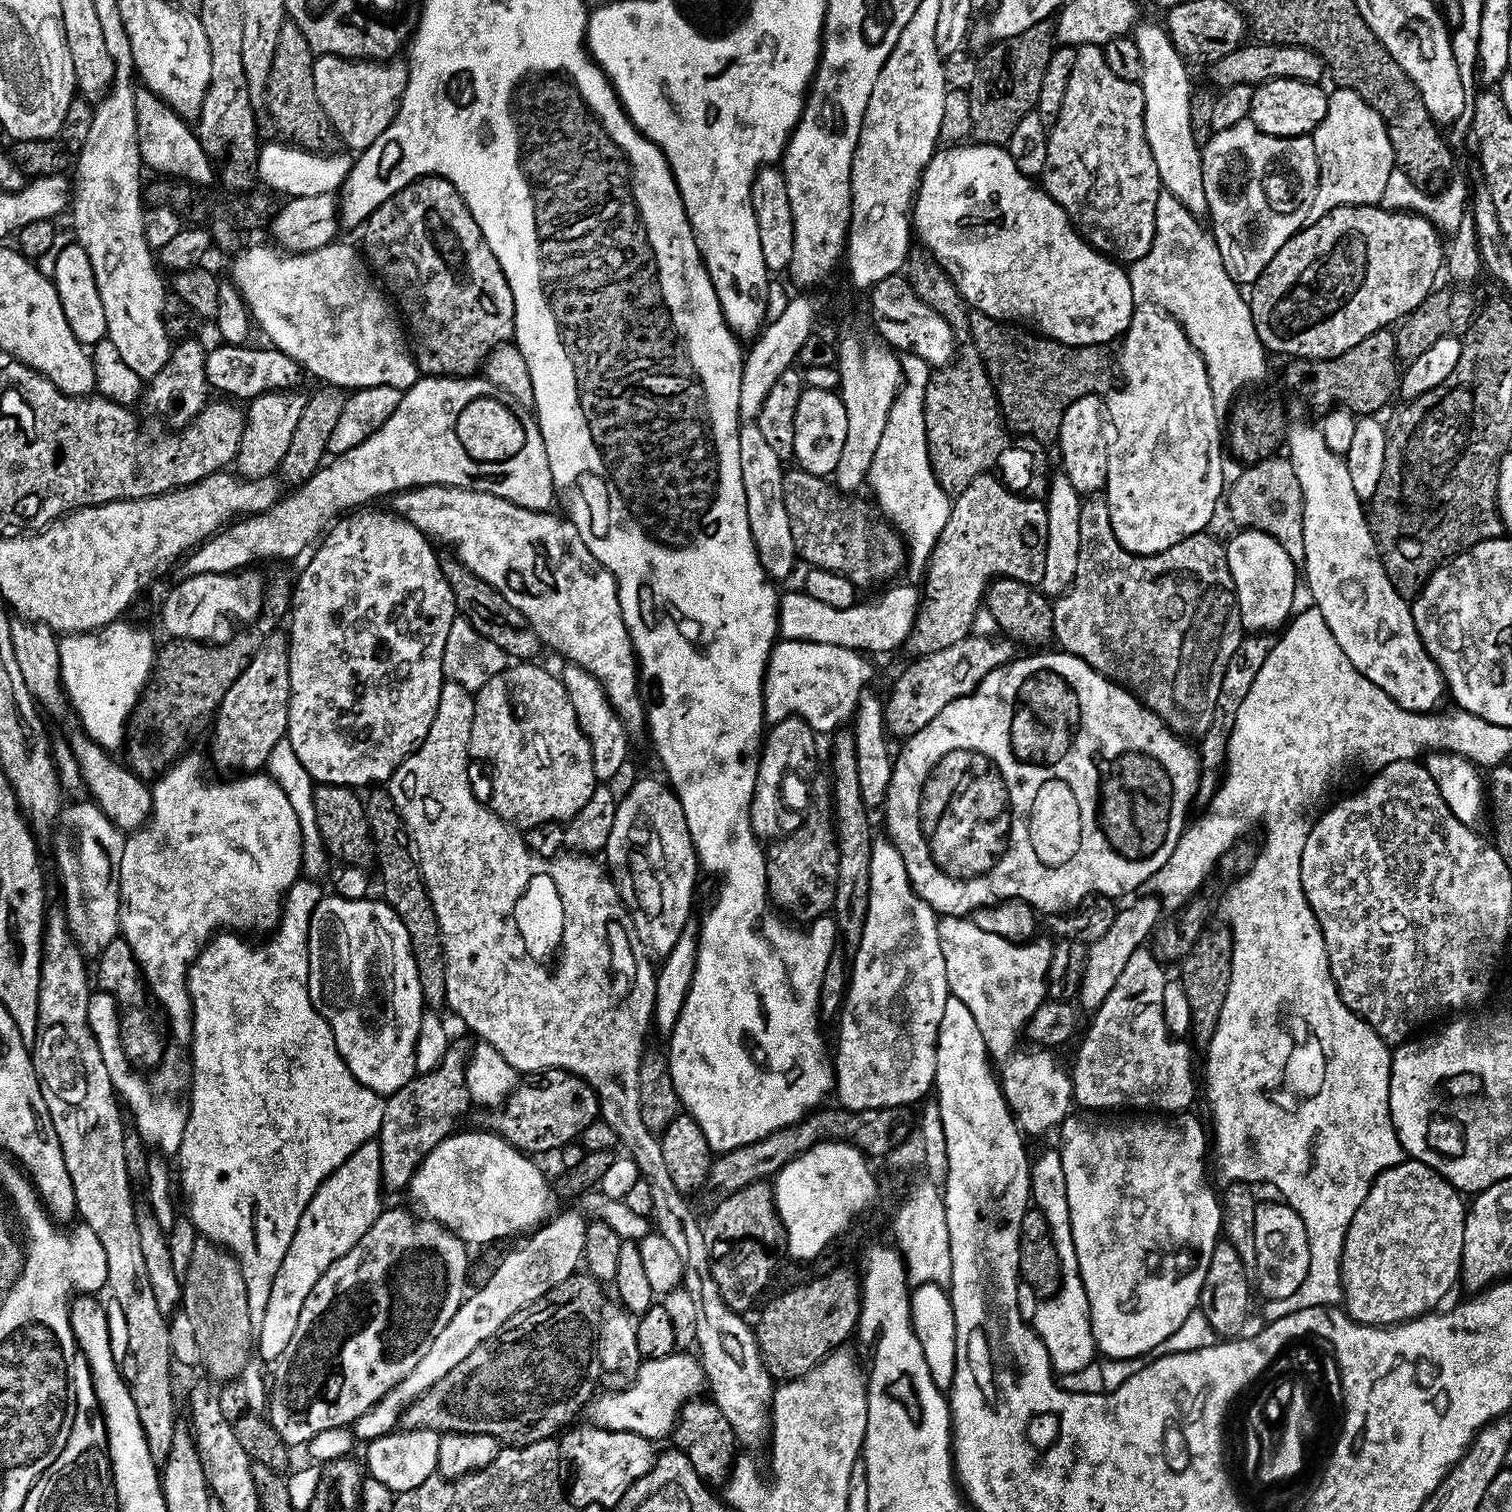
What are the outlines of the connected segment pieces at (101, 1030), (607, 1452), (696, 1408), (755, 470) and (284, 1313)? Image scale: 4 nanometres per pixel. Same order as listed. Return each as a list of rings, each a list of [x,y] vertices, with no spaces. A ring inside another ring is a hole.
[[[97,991],[90,1002],[90,1030],[106,1062],[106,1070],[110,1070],[110,1082],[114,1082],[117,1097],[126,1105],[130,1116],[132,1111],[132,1116],[136,1119],[136,1128],[146,1143],[157,1148],[161,1157],[179,1157],[182,1138],[186,1134],[189,1109],[187,1103],[179,1104],[179,1100],[183,1092],[185,1095],[189,1091],[192,1082],[191,1063],[185,1057],[183,1060],[180,1056],[172,1056],[157,1070],[156,1077],[149,1084],[140,1076],[132,1076],[131,1070],[128,1069],[130,1057],[124,1052],[120,1041],[121,1019],[122,1012],[116,999],[105,992]]]
[[[595,1426],[571,1432],[563,1437],[564,1444],[562,1440],[562,1472],[566,1477],[568,1503],[574,1507],[591,1510],[597,1504],[600,1508],[616,1510],[626,1492],[639,1479],[646,1479],[656,1464],[658,1452],[652,1449],[653,1441],[638,1434],[607,1432]]]
[[[711,1398],[691,1400],[680,1411],[680,1416],[676,1419],[676,1431],[672,1433],[670,1440],[677,1451],[688,1456],[698,1478],[703,1480],[705,1485],[727,1485],[731,1481],[732,1467],[735,1466],[738,1459],[738,1451],[736,1452],[738,1441],[734,1434],[734,1426],[730,1426],[730,1422],[726,1422],[726,1414],[722,1414],[722,1410],[718,1410],[715,1400]]]
[[[754,426],[740,429],[740,445],[742,446],[742,482],[746,486],[748,513],[750,514],[750,530],[756,543],[756,553],[768,579],[773,582],[788,580],[798,565],[798,553],[794,542],[794,530],[790,530],[790,514],[786,514],[786,504],[782,498],[785,465],[774,454],[762,430]]]
[[[373,1142],[362,1146],[362,1150],[351,1156],[321,1186],[318,1194],[314,1194],[306,1214],[302,1214],[302,1222],[298,1222],[298,1234],[294,1234],[294,1242],[290,1242],[290,1254],[286,1254],[278,1278],[274,1278],[270,1306],[266,1306],[266,1318],[262,1318],[262,1326],[258,1329],[258,1356],[262,1359],[278,1362],[282,1354],[286,1354],[298,1331],[306,1298],[314,1294],[314,1286],[322,1282],[326,1270],[346,1258],[346,1254],[350,1254],[350,1250],[354,1250],[354,1246],[358,1246],[376,1225],[380,1213],[386,1208],[384,1191],[382,1150],[379,1143]]]

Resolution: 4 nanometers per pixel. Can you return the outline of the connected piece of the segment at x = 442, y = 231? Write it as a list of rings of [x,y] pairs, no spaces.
[[[425,176],[411,184],[368,219],[362,235],[367,263],[382,284],[384,279],[383,287],[394,300],[396,295],[395,303],[406,321],[416,367],[425,377],[475,377],[492,351],[513,343],[516,303],[510,282],[498,258],[494,258],[494,250],[490,250],[478,222],[474,222],[466,202],[449,180],[443,180],[441,176]]]

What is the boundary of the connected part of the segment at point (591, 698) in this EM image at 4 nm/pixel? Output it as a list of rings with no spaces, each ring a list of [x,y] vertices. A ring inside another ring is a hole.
[[[569,663],[562,679],[570,694],[570,702],[574,702],[574,714],[578,714],[578,722],[590,742],[590,750],[594,754],[594,774],[597,781],[612,782],[620,776],[620,771],[628,764],[628,743],[630,737],[622,718],[614,710],[602,682],[594,678],[586,670],[576,664]]]

